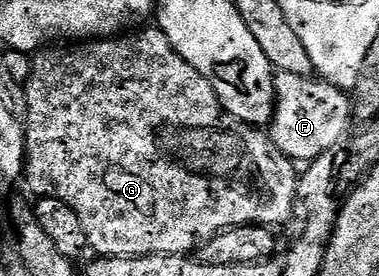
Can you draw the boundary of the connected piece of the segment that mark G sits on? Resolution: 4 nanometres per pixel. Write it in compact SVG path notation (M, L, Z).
M142 29L137 33L126 33L121 37L107 37L97 41L82 41L77 45L54 45L49 49L37 52L33 56L33 71L30 72L30 78L24 84L24 90L26 90L26 99L24 95L24 122L26 124L26 169L24 172L24 183L30 186L30 191L34 194L34 197L64 201L76 213L76 217L80 217L80 225L84 227L89 250L91 252L94 250L93 254L95 256L109 257L111 259L140 259L143 255L186 255L193 252L195 248L205 243L206 240L219 235L221 231L227 231L229 227L269 227L278 229L281 223L291 222L298 198L299 172L297 170L294 171L295 164L274 146L265 130L255 129L249 125L239 125L229 117L224 118L222 106L218 103L218 96L215 95L212 85L208 85L208 81L204 81L204 77L200 77L200 73L196 73L196 69L192 69L192 65L188 65L188 61L184 61L175 53L162 31L157 29L146 30Z

